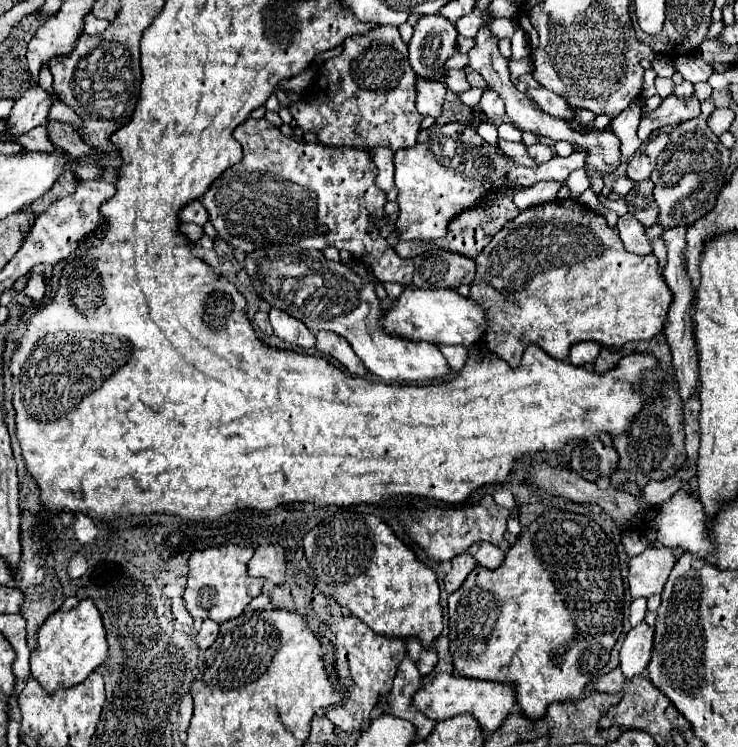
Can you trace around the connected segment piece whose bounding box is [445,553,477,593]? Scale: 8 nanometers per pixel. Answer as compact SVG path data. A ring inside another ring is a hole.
M461 553L459 557L451 559L451 565L453 565L453 569L445 577L445 589L447 589L447 593L453 593L453 591L457 591L461 587L461 583L473 571L477 561L469 553Z

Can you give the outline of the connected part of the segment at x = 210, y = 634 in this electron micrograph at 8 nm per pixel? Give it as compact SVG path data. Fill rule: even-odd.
M203 621L201 629L197 633L197 645L205 651L215 641L217 635L219 635L219 623L215 623L215 621Z

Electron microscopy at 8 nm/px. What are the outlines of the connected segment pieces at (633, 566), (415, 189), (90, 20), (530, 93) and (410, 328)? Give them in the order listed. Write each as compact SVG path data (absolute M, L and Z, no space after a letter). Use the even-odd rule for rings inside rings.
M649 547L629 561L629 591L633 599L651 597L663 591L671 569L675 567L673 549Z
M431 125L429 129L419 131L415 147L395 151L395 187L399 189L399 217L395 221L393 233L399 237L399 241L433 241L447 233L447 223L451 221L451 217L455 217L463 209L477 205L489 191L495 191L497 187L529 187L545 179L565 181L573 171L585 167L585 157L587 155L583 151L573 151L569 157L555 155L551 161L539 165L537 169L527 169L501 157L497 147L483 141L471 125Z
M89 13L89 17L85 19L85 25L83 25L83 31L87 31L87 33L101 33L109 24L107 20L97 19L93 13Z
M529 88L526 95L530 99L535 99L535 101L539 103L539 107L541 107L545 113L549 113L549 115L555 115L555 117L565 121L569 121L569 119L573 117L573 111L571 111L571 107L568 105L567 101L565 101L561 95L549 91L549 89Z
M405 289L397 299L397 305L393 303L393 307L385 313L383 325L389 333L411 341L473 347L483 339L483 333L487 333L487 315L479 303L469 297L461 297L455 289Z

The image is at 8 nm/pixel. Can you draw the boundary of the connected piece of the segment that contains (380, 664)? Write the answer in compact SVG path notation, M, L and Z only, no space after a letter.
M343 613L333 615L329 623L321 623L317 627L317 635L331 641L335 647L337 683L345 693L345 703L335 709L337 713L327 713L327 719L333 721L333 725L341 731L363 731L371 721L371 711L379 697L387 695L393 687L397 665L407 655L405 639L377 635L357 617Z

